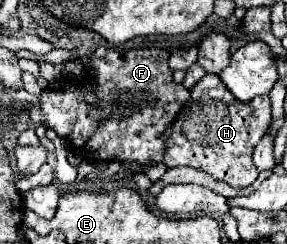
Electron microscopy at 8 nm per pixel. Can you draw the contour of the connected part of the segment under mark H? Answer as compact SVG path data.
M205 75L193 89L191 99L179 113L167 135L167 151L163 163L169 167L189 165L229 183L235 189L249 187L259 177L251 153L271 123L271 101L267 95L249 103L235 101L217 75Z

